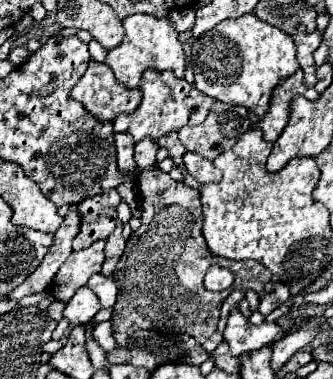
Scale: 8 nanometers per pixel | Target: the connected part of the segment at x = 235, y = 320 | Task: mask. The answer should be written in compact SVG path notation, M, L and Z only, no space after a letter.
M231 310L223 336L225 342L229 344L231 354L241 356L245 352L253 352L261 348L263 344L277 342L283 336L283 332L275 322L263 322L255 326L239 310Z

